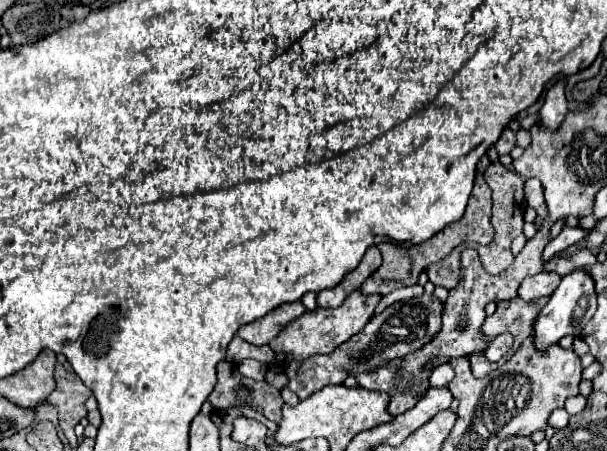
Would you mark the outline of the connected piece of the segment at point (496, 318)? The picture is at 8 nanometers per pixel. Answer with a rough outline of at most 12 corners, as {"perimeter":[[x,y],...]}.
{"perimeter":[[548,298],[500,302],[482,324],[482,338],[502,332],[514,336],[518,348]]}

